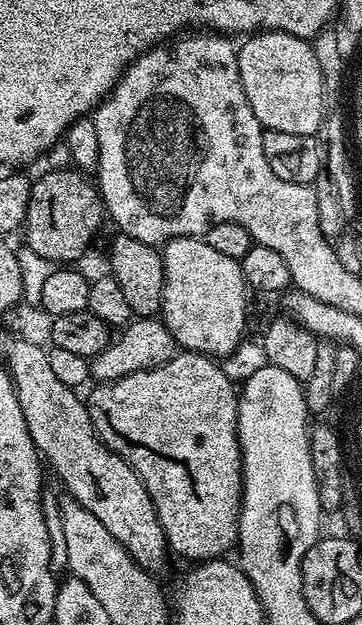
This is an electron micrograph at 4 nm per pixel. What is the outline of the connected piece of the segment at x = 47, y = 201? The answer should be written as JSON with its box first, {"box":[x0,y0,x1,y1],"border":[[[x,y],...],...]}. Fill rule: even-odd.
{"box":[25,169,100,264],"border":[[[78,169],[51,170],[48,174],[37,177],[31,183],[29,208],[25,231],[25,244],[37,256],[56,264],[75,264],[87,250],[91,237],[95,234],[99,218],[100,197],[94,185],[86,182]]]}

